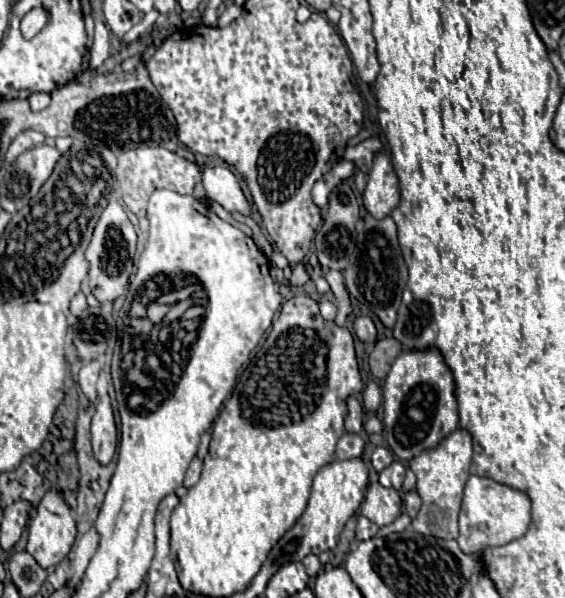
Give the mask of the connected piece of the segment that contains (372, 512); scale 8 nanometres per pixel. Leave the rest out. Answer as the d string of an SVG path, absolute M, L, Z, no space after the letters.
M371 483L361 505L361 515L365 515L375 525L383 527L393 523L403 509L401 495L395 489L387 489L379 483Z

